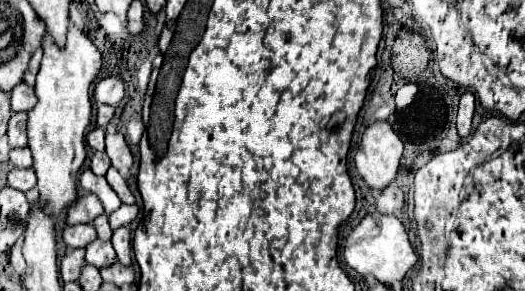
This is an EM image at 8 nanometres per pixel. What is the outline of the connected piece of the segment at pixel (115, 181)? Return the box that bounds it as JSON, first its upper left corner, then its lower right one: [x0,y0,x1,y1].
[106,169,134,205]

